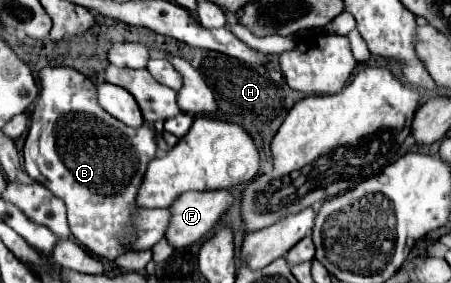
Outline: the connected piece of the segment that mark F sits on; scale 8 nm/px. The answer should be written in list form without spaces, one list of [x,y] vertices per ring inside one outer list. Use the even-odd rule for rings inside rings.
[[[189,191],[171,203],[171,225],[167,225],[165,239],[171,247],[187,247],[201,239],[229,209],[233,197],[229,191]]]

